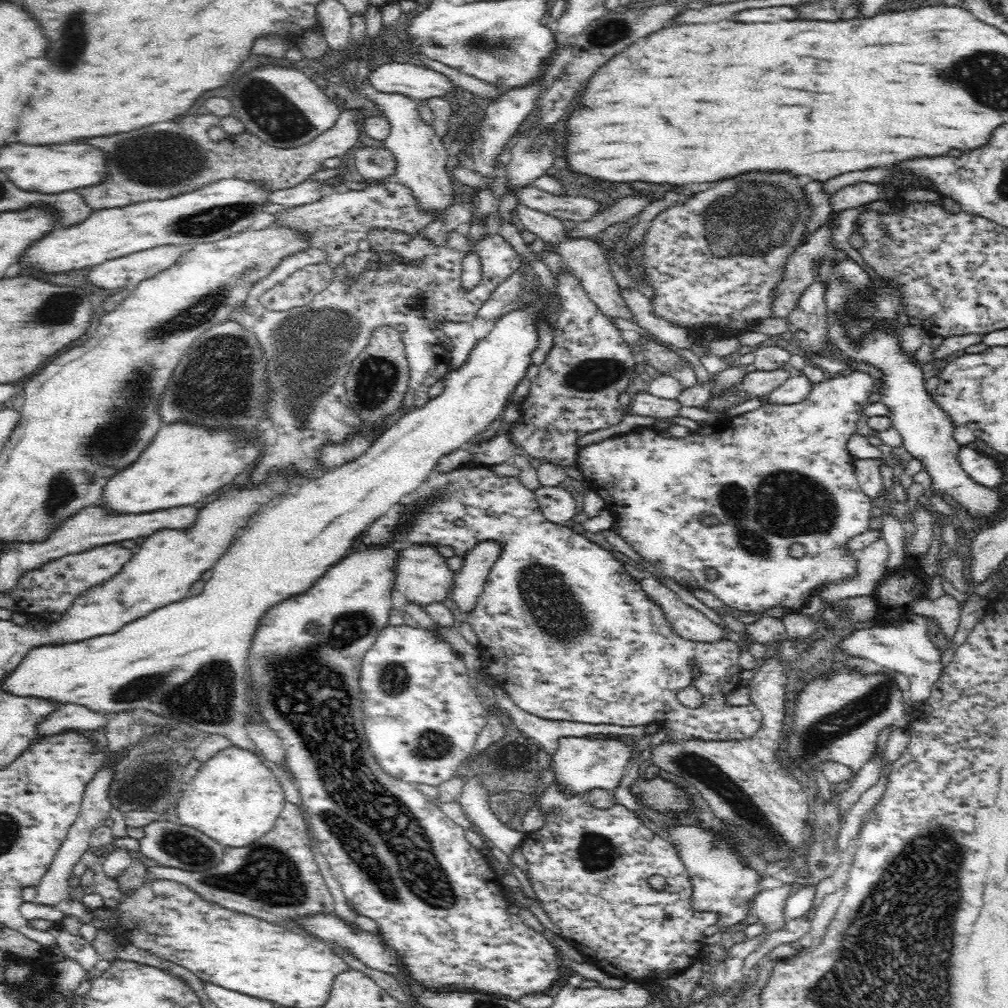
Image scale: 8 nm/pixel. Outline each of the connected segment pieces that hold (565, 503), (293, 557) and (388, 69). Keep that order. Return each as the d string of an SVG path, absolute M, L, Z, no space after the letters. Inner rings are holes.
M540 484L533 491L542 514L548 520L564 523L570 518L576 519L575 507L577 503L569 496L568 491L563 492L556 486L546 484Z
M526 300L520 308L514 308L514 310L509 310L509 307L506 307L505 310L502 310L493 319L492 330L484 338L478 338L474 342L474 348L468 352L466 362L462 366L450 370L450 372L442 377L444 388L442 388L442 392L438 396L428 397L420 406L410 407L392 419L387 425L382 427L382 430L375 434L372 444L368 444L368 448L365 447L356 458L321 471L320 474L314 475L312 478L305 478L292 487L289 492L274 496L270 502L263 505L254 515L251 515L247 524L235 534L228 546L222 551L222 554L216 559L216 563L210 567L210 576L204 578L202 583L198 584L198 588L194 588L190 595L182 599L177 599L174 602L168 602L168 604L164 604L160 608L148 610L144 614L138 614L137 618L122 623L116 631L109 632L109 634L92 635L90 638L80 639L78 642L52 643L50 645L31 648L22 656L16 668L8 675L5 682L8 688L11 688L18 695L48 696L56 699L59 703L74 702L97 708L106 713L112 712L112 710L120 710L120 708L143 708L153 712L162 712L162 714L170 714L174 718L180 718L180 720L184 720L184 722L188 722L188 724L192 724L192 726L196 726L200 730L228 732L226 736L232 740L234 746L244 750L252 748L254 744L252 744L252 739L250 740L250 735L247 731L249 723L247 716L251 708L248 704L244 704L244 692L246 692L246 676L248 676L246 670L248 670L250 657L248 648L251 637L256 633L263 614L271 606L278 604L278 602L308 590L317 578L324 575L340 559L346 557L346 552L353 546L356 536L360 534L360 530L364 530L364 526L368 526L374 518L378 518L378 516L384 514L392 506L392 503L399 500L402 494L414 490L424 480L424 476L436 466L436 462L441 456L461 448L464 443L471 442L475 435L483 432L491 422L500 417L501 412L505 409L507 403L510 402L512 390L516 388L516 382L525 377L526 368L531 363L532 350L536 348L538 342L538 324L544 320L543 313L542 311L540 312L540 302L538 300ZM194 676L198 676L198 682L194 682L194 686L188 686Z
M406 62L380 64L366 74L366 82L380 91L400 91L414 99L451 95L459 99L460 89L451 84L442 74L426 67Z

